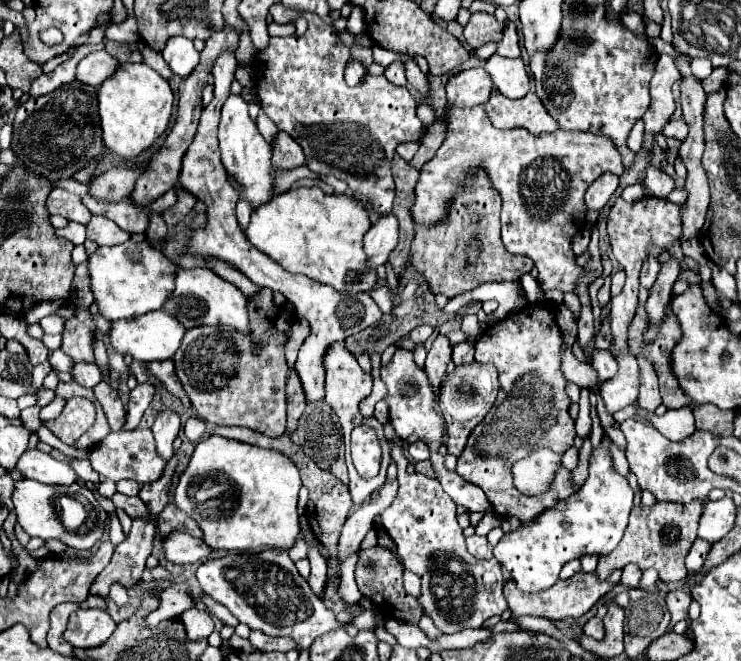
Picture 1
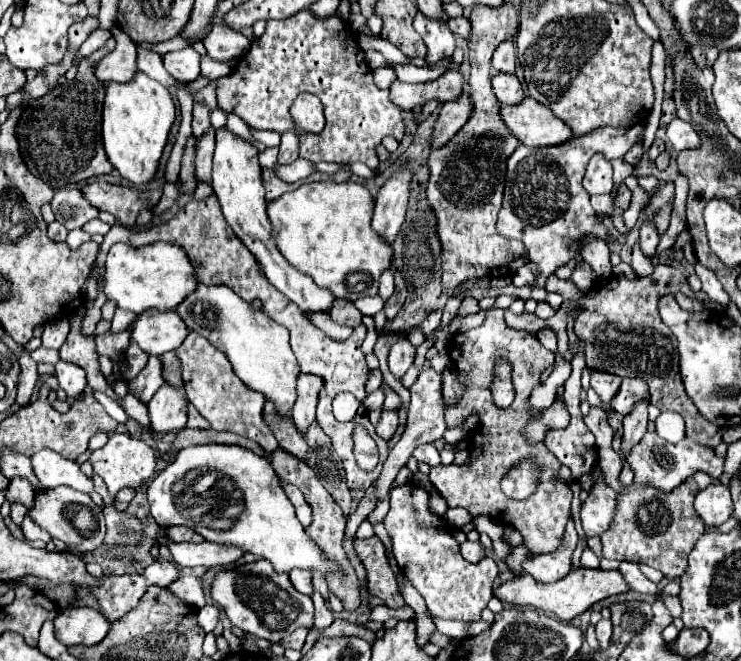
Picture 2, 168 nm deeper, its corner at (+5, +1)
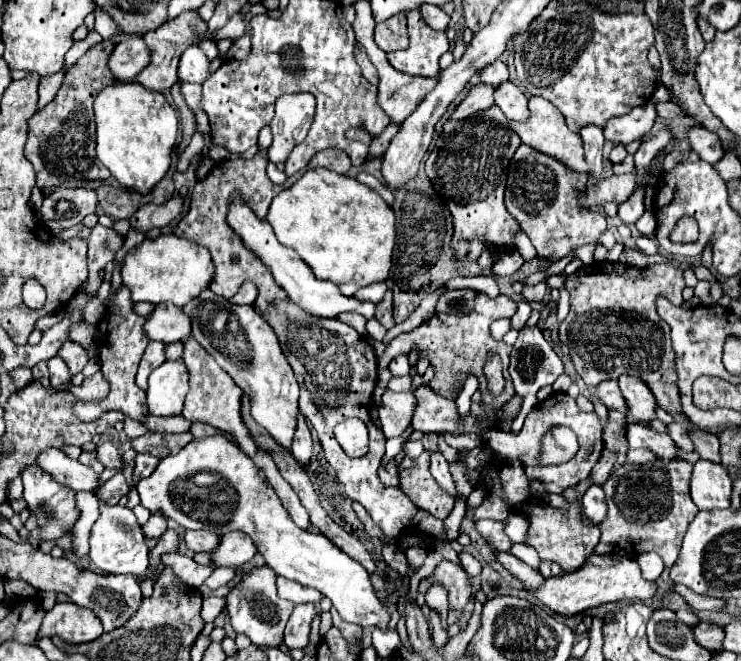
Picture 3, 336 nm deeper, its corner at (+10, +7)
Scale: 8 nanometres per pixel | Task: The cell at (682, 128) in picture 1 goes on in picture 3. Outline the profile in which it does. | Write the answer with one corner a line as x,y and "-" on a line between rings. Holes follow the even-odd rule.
695,125
695,127
689,127
689,129
685,131
685,135
687,135
687,141
689,141
691,149
693,149
703,161
715,163
715,161
719,161
719,159
723,157
725,151
723,151
723,147
721,147
719,137
717,137
713,131

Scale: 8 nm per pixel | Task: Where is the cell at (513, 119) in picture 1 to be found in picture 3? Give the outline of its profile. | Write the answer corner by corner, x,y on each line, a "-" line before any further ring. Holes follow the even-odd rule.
531,97
529,99
529,119
521,121
521,123
511,123
511,129
521,137
521,141
537,151
543,151
547,155
553,155
557,159
561,159
567,167
571,167
573,171
579,173
587,173
587,163
583,157
583,147
581,147
581,137
573,131
569,131
565,117
561,115
561,111
549,103
549,99
543,97

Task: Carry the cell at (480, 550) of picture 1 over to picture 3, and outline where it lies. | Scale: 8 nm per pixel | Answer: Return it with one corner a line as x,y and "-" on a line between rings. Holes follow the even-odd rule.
461,551
459,553
459,561
461,561
461,567
471,575
471,577
477,577
481,573
481,563
467,551

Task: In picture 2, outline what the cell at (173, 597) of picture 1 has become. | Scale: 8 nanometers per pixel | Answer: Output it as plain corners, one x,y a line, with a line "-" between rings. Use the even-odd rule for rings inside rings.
180,577
178,581
174,581
170,585
170,589
176,593
178,599
182,601
190,601
190,605
194,607
204,607
204,587
202,587
202,579
200,577

